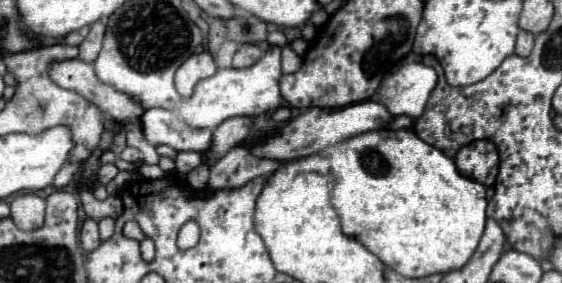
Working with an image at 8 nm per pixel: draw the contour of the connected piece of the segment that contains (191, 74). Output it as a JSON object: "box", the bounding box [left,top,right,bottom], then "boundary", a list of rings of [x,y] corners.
{"box":[175,51,217,97],"boundary":[[[203,51],[199,55],[191,55],[175,73],[175,87],[181,97],[189,97],[193,93],[193,87],[199,79],[211,77],[217,71],[217,65],[213,57]]]}

